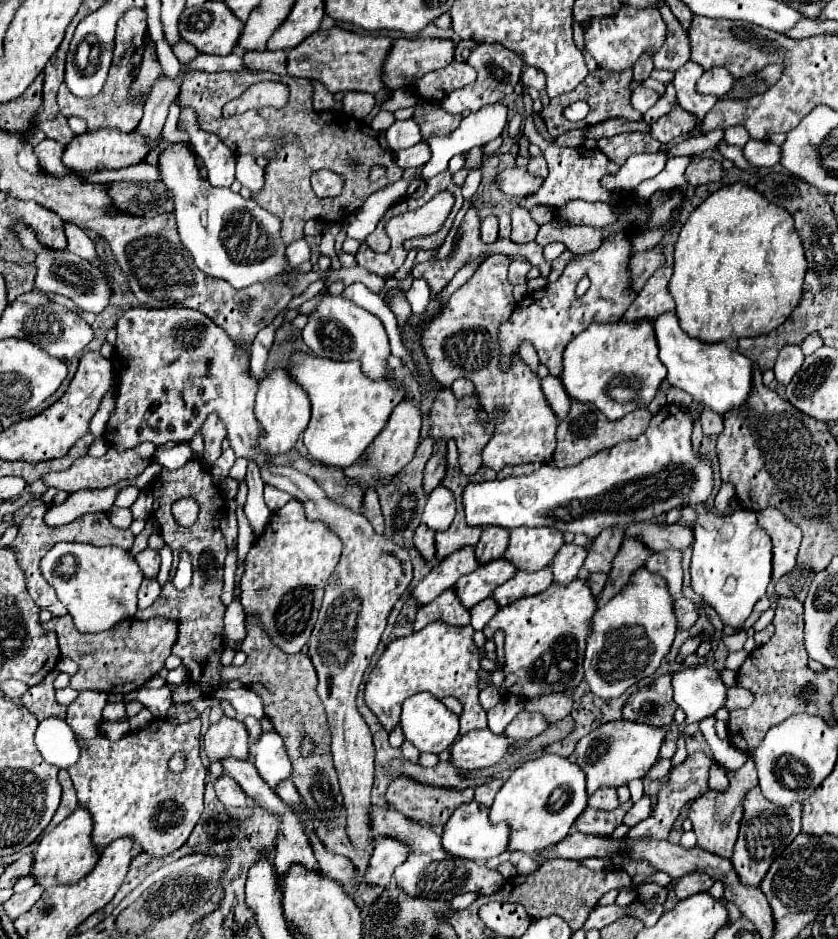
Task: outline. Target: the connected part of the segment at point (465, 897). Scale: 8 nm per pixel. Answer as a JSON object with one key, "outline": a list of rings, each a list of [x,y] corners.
{"outline":[[[471,892],[471,894],[459,894],[449,904],[451,904],[451,910],[457,912],[457,910],[463,910],[463,908],[471,906],[473,902],[475,902],[475,892]]]}

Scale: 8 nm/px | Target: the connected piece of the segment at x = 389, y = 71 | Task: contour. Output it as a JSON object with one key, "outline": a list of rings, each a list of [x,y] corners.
{"outline":[[[399,38],[385,60],[385,86],[397,90],[431,70],[445,68],[455,58],[455,42],[447,38]]]}

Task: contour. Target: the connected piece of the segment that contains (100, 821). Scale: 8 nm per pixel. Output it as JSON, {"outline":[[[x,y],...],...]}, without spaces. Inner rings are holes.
{"outline":[[[83,690],[67,708],[67,724],[73,728],[81,748],[81,756],[77,764],[69,768],[69,774],[79,804],[93,816],[93,842],[97,850],[103,850],[113,840],[131,836],[151,856],[167,856],[187,840],[203,812],[207,770],[199,758],[201,720],[193,718],[175,724],[167,718],[155,718],[147,728],[109,742],[99,732],[107,696],[105,692]],[[83,710],[85,722],[81,718]],[[179,752],[185,752],[185,770],[171,772],[169,760]]]}

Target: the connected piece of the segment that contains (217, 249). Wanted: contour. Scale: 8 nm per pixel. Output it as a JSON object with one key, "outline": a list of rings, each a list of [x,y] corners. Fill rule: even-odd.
{"outline":[[[177,142],[161,150],[159,176],[175,200],[175,218],[181,242],[195,258],[197,268],[207,276],[223,278],[231,282],[233,288],[243,288],[261,282],[261,276],[287,274],[287,280],[291,280],[295,274],[311,270],[309,262],[301,264],[297,272],[291,270],[279,236],[279,220],[259,208],[253,200],[245,200],[229,188],[215,188],[203,180],[197,168],[197,156],[187,144]]]}

